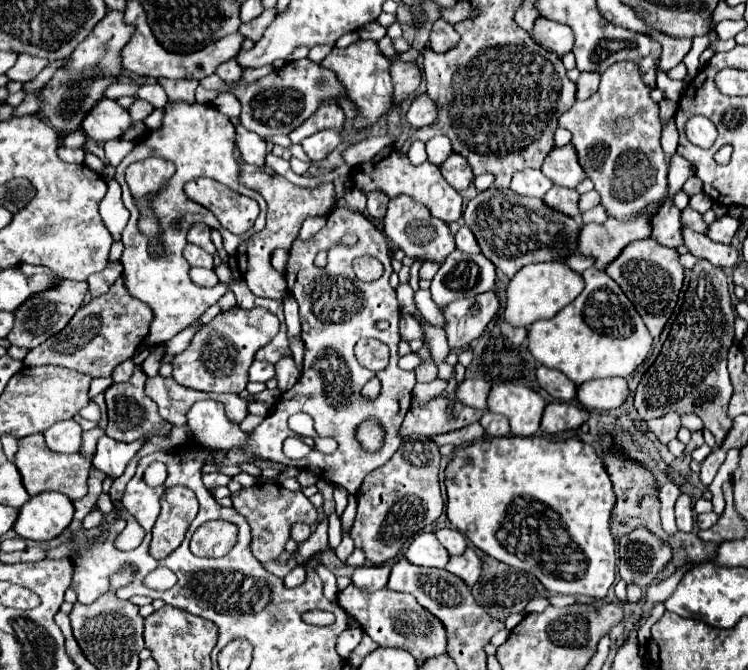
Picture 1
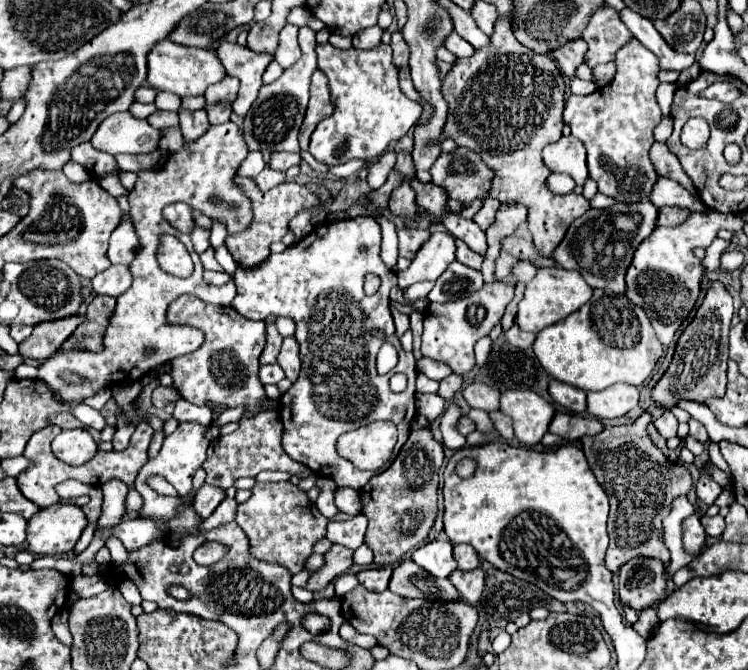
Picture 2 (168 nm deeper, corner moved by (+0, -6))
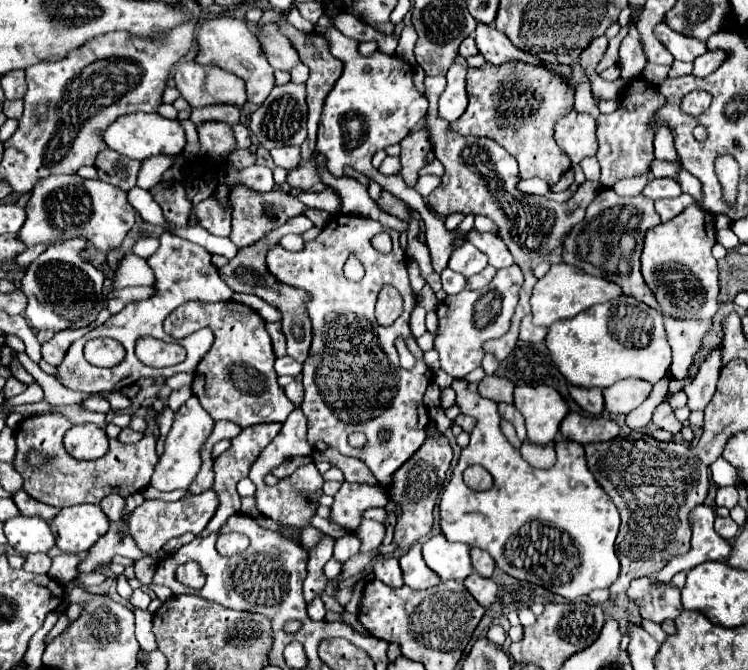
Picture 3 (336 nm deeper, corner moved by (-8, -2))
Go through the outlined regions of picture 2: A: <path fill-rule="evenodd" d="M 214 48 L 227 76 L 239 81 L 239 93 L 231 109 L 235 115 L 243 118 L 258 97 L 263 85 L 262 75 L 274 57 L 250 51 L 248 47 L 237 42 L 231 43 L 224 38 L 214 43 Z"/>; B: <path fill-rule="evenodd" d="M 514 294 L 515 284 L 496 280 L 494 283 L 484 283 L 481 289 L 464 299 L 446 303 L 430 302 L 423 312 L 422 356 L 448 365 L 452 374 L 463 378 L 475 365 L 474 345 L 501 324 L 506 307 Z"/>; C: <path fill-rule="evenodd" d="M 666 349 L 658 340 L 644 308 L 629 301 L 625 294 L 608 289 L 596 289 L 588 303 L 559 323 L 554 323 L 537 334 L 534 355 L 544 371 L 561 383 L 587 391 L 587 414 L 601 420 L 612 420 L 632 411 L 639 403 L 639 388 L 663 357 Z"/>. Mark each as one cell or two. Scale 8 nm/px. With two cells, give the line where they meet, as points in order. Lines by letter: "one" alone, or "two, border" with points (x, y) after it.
A: one
B: one
C: two, border (633, 385), (615, 382), (601, 390), (587, 392)

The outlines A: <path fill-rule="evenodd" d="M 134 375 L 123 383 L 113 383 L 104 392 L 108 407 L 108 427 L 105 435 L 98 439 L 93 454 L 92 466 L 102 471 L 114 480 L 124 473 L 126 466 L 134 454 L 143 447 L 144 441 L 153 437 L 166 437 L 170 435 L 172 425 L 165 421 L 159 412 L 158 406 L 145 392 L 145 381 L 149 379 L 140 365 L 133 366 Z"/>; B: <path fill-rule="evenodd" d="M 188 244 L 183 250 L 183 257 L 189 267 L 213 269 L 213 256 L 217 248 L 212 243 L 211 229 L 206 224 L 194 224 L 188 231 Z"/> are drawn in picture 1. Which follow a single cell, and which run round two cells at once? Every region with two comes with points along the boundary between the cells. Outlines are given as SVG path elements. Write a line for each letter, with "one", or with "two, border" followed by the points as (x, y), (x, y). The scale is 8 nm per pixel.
A: two, border (105, 435), (121, 441), (138, 439), (143, 441)
B: two, border (188, 243), (197, 244), (213, 255)

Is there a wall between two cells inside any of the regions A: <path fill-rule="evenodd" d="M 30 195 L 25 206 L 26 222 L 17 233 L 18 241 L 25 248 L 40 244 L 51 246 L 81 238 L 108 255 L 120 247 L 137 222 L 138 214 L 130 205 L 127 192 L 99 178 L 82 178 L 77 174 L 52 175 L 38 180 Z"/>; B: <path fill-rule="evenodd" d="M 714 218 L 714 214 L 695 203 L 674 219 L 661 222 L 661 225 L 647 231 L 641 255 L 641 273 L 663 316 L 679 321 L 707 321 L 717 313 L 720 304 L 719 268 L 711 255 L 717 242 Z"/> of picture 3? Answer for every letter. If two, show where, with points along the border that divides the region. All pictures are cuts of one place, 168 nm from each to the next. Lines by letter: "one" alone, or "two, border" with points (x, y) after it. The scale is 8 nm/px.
A: one
B: one

